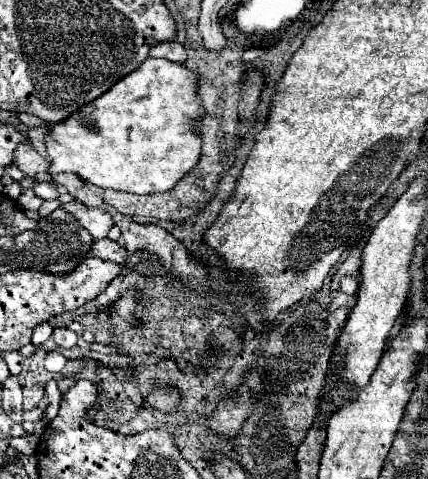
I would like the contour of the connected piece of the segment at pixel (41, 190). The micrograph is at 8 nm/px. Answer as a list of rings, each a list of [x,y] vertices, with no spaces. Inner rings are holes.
[[[43,182],[43,184],[35,184],[33,192],[35,192],[41,200],[57,200],[57,198],[59,198],[57,188],[51,186],[51,184],[45,184],[45,182]]]

